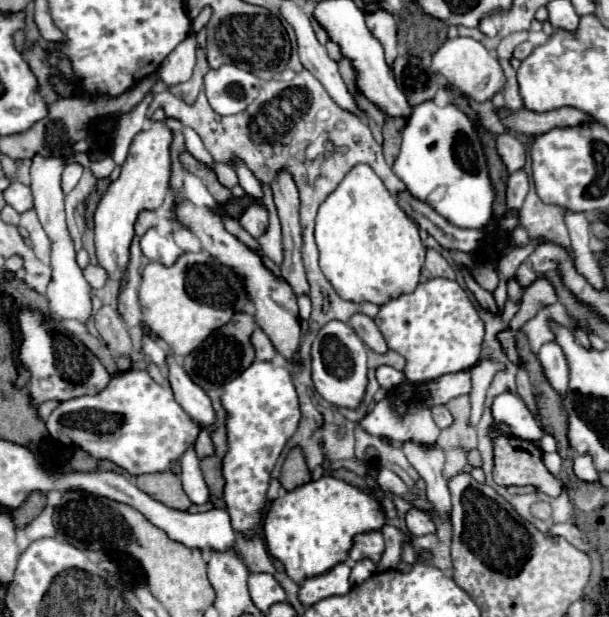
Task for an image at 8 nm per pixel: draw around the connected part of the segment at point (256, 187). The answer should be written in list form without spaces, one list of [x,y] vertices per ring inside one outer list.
[[[234,164],[234,170],[238,172],[240,186],[246,190],[246,194],[248,194],[250,198],[254,198],[258,204],[262,204],[262,198],[264,198],[262,184],[252,176],[252,172],[250,172],[248,168],[244,168],[244,164]]]

